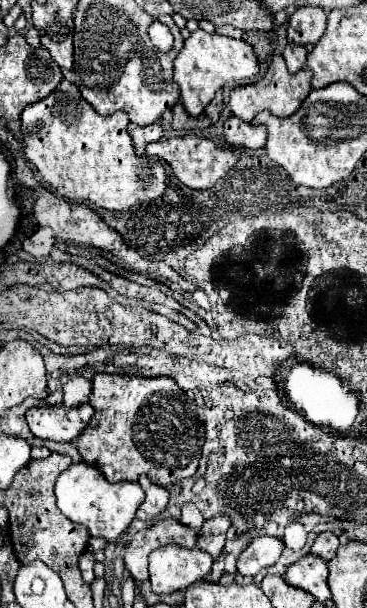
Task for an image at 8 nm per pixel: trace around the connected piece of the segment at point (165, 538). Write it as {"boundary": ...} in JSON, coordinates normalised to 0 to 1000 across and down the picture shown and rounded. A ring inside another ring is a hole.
{"boundary":[[[444,854],[411,867],[368,877],[368,883],[351,893],[346,910],[341,910],[341,933],[351,936],[351,942],[373,956],[373,962],[406,949],[401,946],[406,910],[422,906],[428,900],[460,896],[460,893],[526,903],[537,896],[537,877],[482,854]]]}

